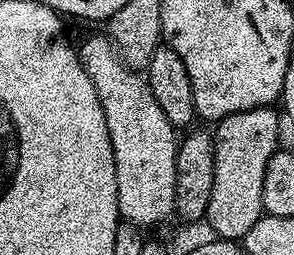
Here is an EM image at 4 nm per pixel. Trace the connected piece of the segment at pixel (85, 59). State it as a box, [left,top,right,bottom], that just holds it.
[79,34,179,229]

